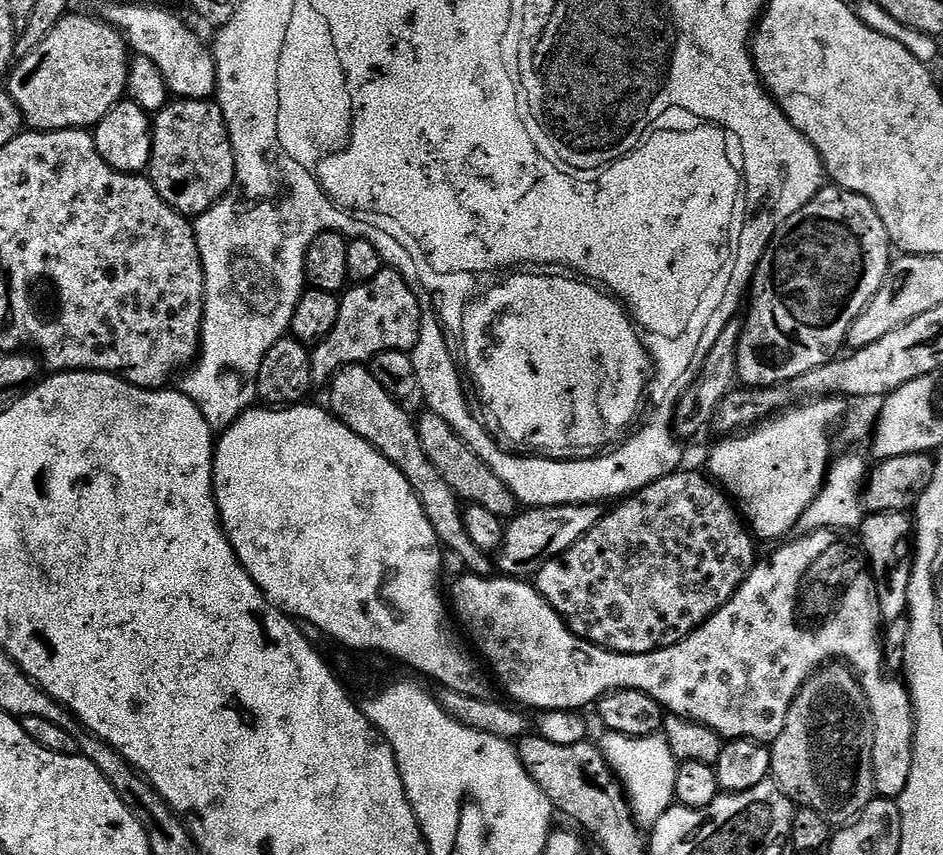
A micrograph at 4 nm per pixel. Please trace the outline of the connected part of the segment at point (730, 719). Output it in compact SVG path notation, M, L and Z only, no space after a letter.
M822 528L817 532L797 535L795 538L797 540L789 539L787 542L784 542L789 542L789 544L781 543L779 545L781 548L769 560L761 559L753 567L752 571L748 573L744 581L742 581L740 589L703 626L695 628L686 639L679 640L674 646L666 646L646 654L630 654L628 656L624 652L609 652L607 648L600 648L589 640L584 640L582 637L574 635L568 629L566 621L552 609L550 602L546 602L546 598L542 598L540 591L524 578L505 578L500 574L493 574L491 576L465 574L453 583L456 585L452 588L450 608L454 613L455 619L458 621L459 627L467 633L470 640L470 635L472 635L473 641L471 640L471 643L474 645L475 651L482 657L482 660L482 655L484 655L485 661L483 660L483 663L485 665L488 663L492 667L493 673L491 672L491 675L499 687L500 684L504 687L505 694L503 693L503 695L509 701L515 702L525 709L540 708L539 711L541 713L575 712L577 710L584 710L587 704L595 705L600 697L606 696L610 692L642 690L642 694L650 694L650 698L654 698L654 702L661 704L665 713L673 716L687 716L689 720L697 720L699 724L704 724L710 730L717 732L725 741L753 740L759 744L771 745L772 741L778 738L778 734L782 734L782 726L786 726L786 714L788 713L788 707L792 705L793 698L798 695L800 687L809 680L813 672L829 662L843 662L852 669L856 676L856 681L862 686L864 697L868 703L868 709L872 715L872 765L874 766L876 796L885 800L896 800L906 790L906 782L910 782L912 747L916 741L916 715L912 713L912 696L908 693L907 683L899 675L897 675L898 677L891 676L888 673L887 666L884 665L884 644L880 641L880 624L882 625L880 603L876 593L876 580L872 576L868 557L864 555L859 539L844 530Z

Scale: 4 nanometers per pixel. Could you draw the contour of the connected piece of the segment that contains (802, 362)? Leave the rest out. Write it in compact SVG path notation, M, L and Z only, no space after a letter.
M825 186L821 188L818 195L810 198L798 214L790 214L786 222L774 234L774 238L768 244L768 249L764 251L762 262L756 268L756 273L750 285L750 303L747 305L748 317L743 317L744 329L738 342L738 354L736 355L736 374L741 385L753 388L771 388L773 386L787 385L788 381L814 370L818 366L828 363L845 347L848 331L851 330L853 322L862 314L864 307L878 294L882 282L888 273L888 266L894 256L894 248L888 239L888 231L878 214L878 210L862 194L851 192L839 186Z

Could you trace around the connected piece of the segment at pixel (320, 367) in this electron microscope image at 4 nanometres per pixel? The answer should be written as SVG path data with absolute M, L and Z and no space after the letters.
M391 266L381 268L374 278L370 278L361 284L353 283L340 296L340 309L338 310L338 322L334 322L334 330L326 334L324 339L319 341L311 349L312 354L312 383L313 385L327 385L333 374L342 366L347 364L364 364L372 360L374 354L380 354L386 350L398 350L399 352L411 353L416 347L420 337L420 322L422 319L422 305L416 297L414 288L406 282L401 272Z

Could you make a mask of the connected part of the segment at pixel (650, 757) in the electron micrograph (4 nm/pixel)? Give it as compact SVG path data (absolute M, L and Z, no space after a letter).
M605 731L603 735L604 737L598 740L598 747L612 769L613 774L620 781L628 802L631 804L631 810L637 824L640 826L656 824L658 818L662 818L662 814L666 814L666 810L673 807L676 798L674 778L676 777L678 761L674 753L670 750L666 738L662 734L655 736L627 736L626 734L618 734L617 732L610 731Z

